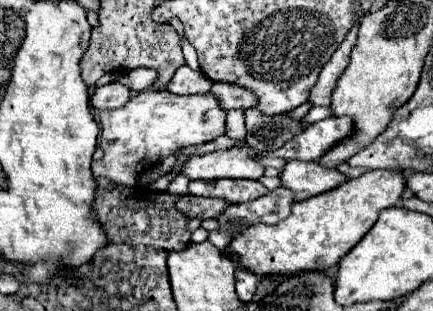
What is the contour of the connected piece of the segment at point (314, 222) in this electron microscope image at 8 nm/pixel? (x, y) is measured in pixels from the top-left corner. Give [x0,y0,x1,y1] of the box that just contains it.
[224,170,406,276]

